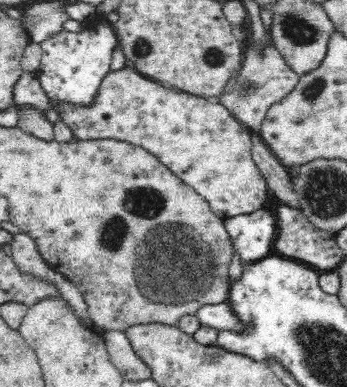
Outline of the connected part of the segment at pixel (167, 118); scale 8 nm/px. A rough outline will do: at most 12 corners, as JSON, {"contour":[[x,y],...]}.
{"contour":[[110,70],[76,139],[156,155],[223,219],[264,208],[231,110]]}

